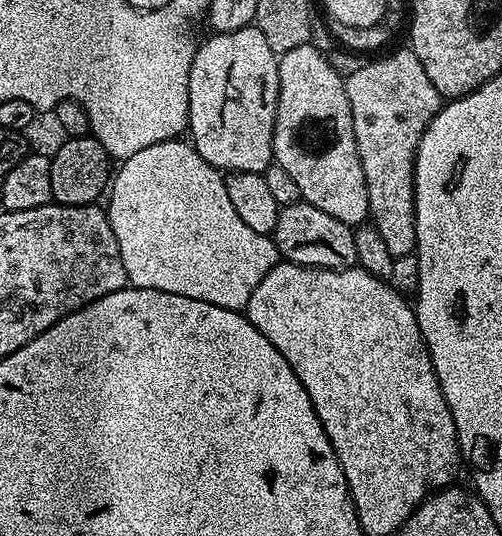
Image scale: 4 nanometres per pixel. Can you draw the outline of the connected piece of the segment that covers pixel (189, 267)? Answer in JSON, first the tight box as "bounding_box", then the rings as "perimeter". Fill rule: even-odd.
{"bounding_box":[106,138,281,311],"perimeter":[[[182,138],[149,145],[149,149],[141,149],[141,153],[133,153],[133,157],[122,160],[110,180],[109,194],[106,199],[107,220],[113,229],[113,237],[117,237],[117,249],[121,249],[121,265],[125,265],[125,273],[130,286],[141,289],[157,289],[165,293],[177,293],[181,297],[193,297],[193,301],[205,301],[209,305],[217,305],[221,309],[243,311],[249,297],[253,297],[253,289],[257,289],[257,285],[261,285],[265,273],[269,273],[269,269],[273,269],[281,261],[274,238],[270,234],[262,235],[254,229],[249,229],[249,225],[245,225],[244,221],[241,221],[240,214],[236,212],[232,202],[229,201],[224,172],[209,165],[209,161],[205,161],[205,157],[201,157],[201,153],[197,153],[197,149]]]}

